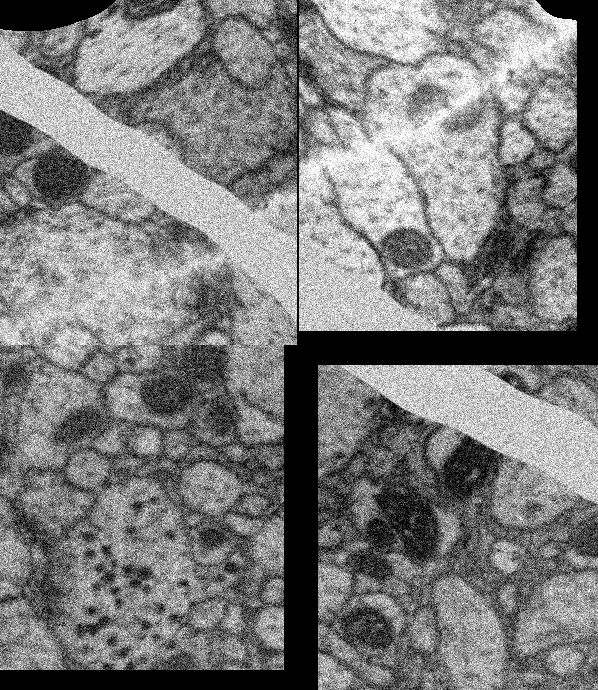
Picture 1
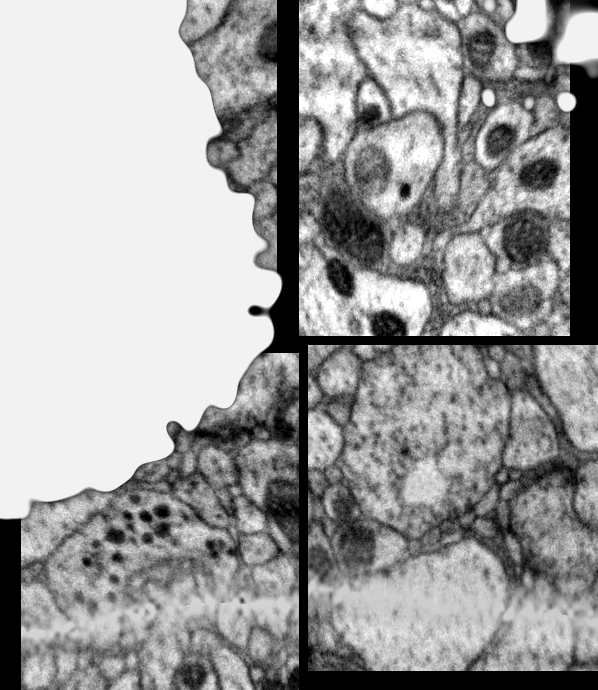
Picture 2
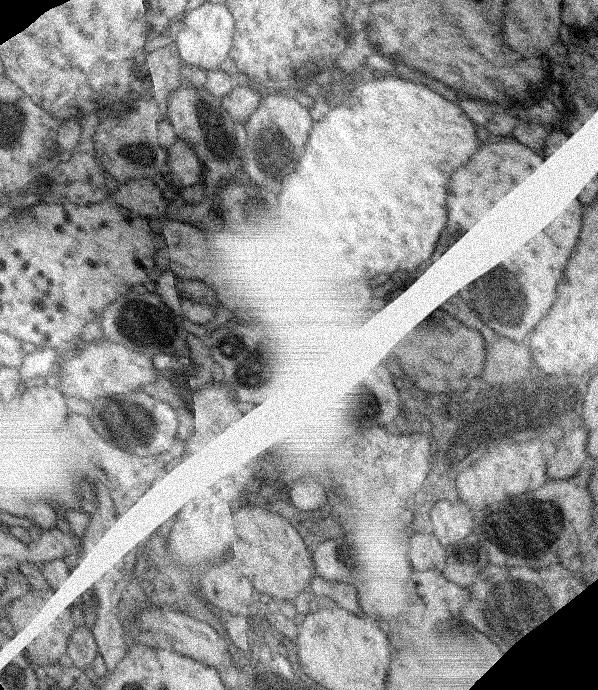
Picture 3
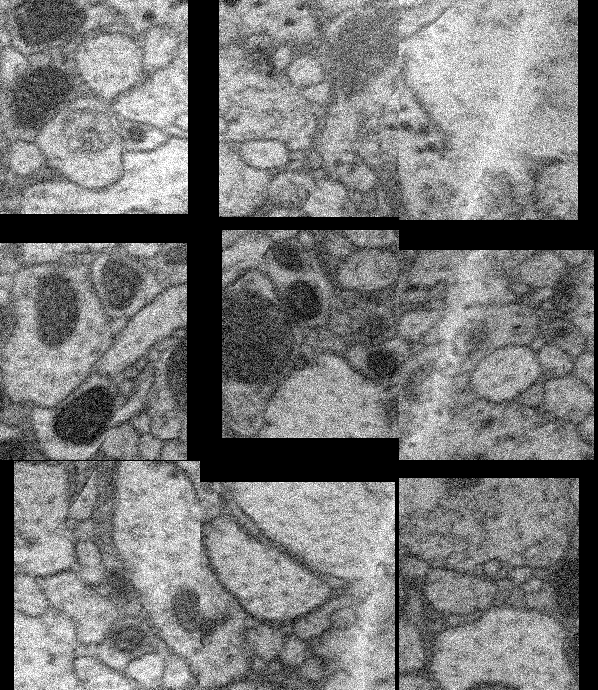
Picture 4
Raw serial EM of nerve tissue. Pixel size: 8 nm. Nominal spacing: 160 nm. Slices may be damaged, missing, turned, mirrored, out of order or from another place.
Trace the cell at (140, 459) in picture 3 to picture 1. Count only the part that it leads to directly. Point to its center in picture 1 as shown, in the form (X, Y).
(422, 628)

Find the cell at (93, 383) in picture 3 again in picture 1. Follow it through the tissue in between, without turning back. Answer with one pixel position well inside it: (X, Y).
(279, 543)

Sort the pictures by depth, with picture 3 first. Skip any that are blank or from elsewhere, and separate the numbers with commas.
3, 1, 2, 4

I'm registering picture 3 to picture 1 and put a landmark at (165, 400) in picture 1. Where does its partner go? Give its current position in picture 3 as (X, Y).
(224, 156)

